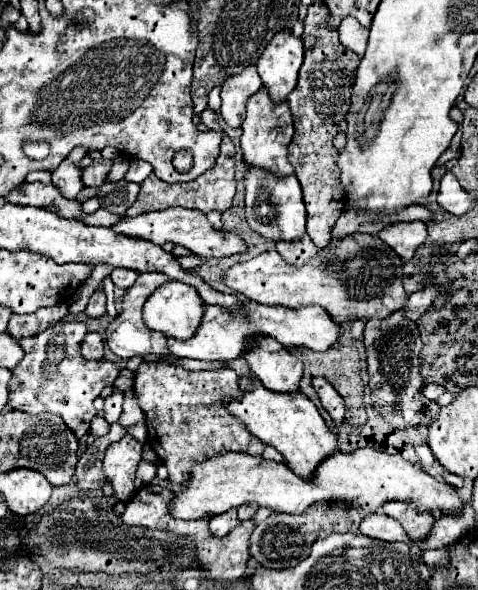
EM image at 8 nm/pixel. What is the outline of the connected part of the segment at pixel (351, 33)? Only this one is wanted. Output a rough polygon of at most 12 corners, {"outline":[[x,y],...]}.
{"outline":[[353,16],[343,18],[339,42],[357,54],[365,52],[369,28]]}

